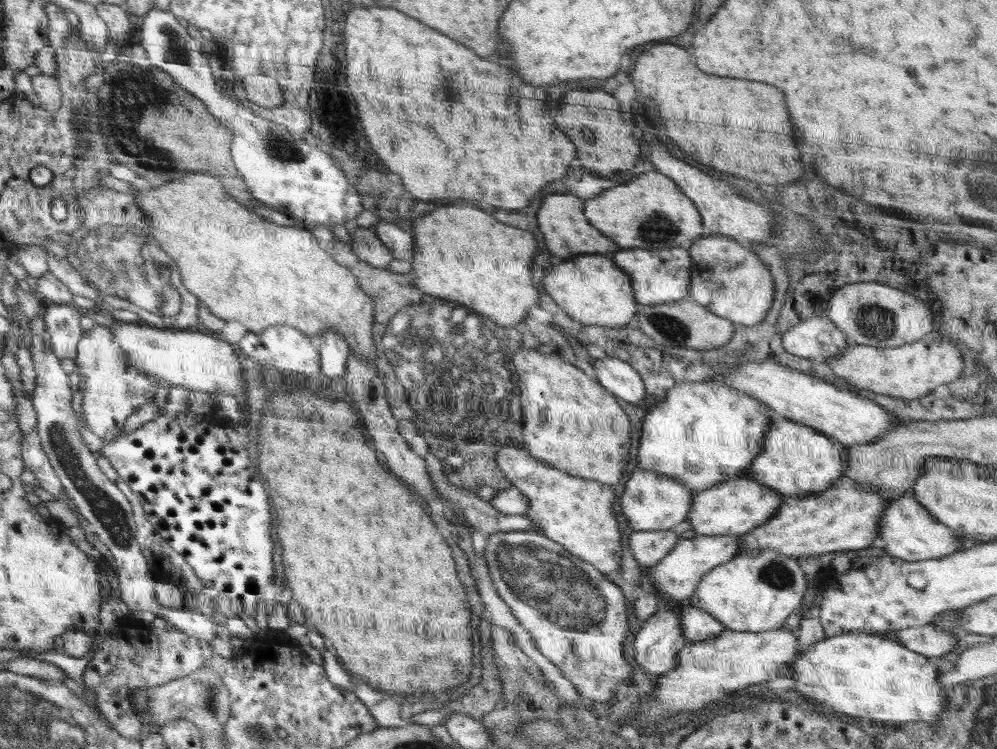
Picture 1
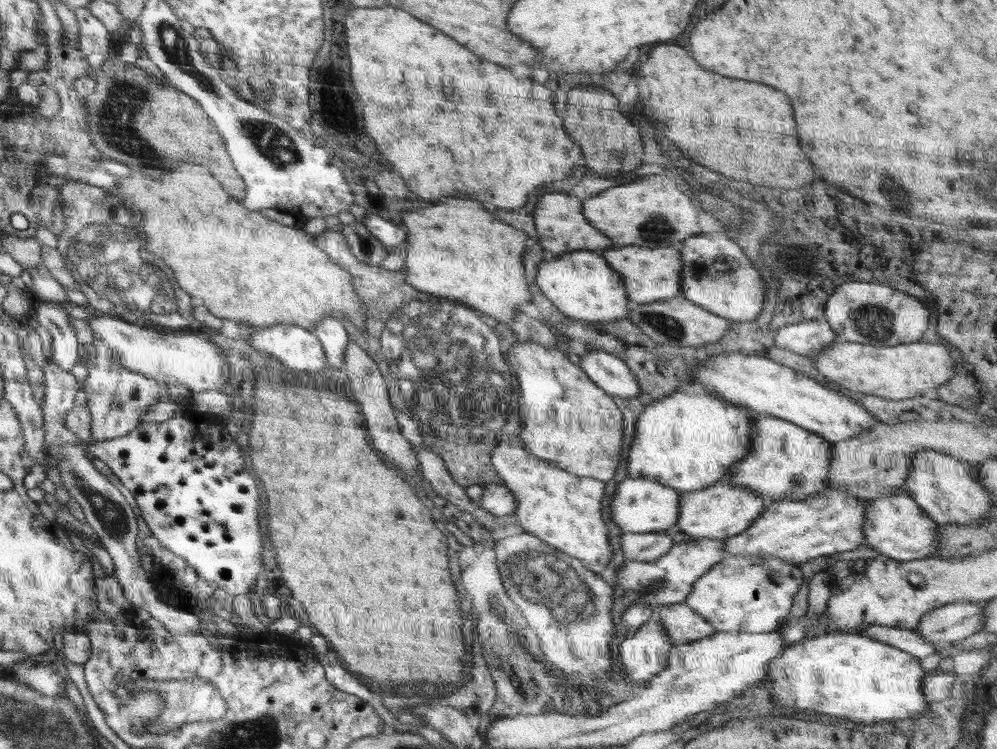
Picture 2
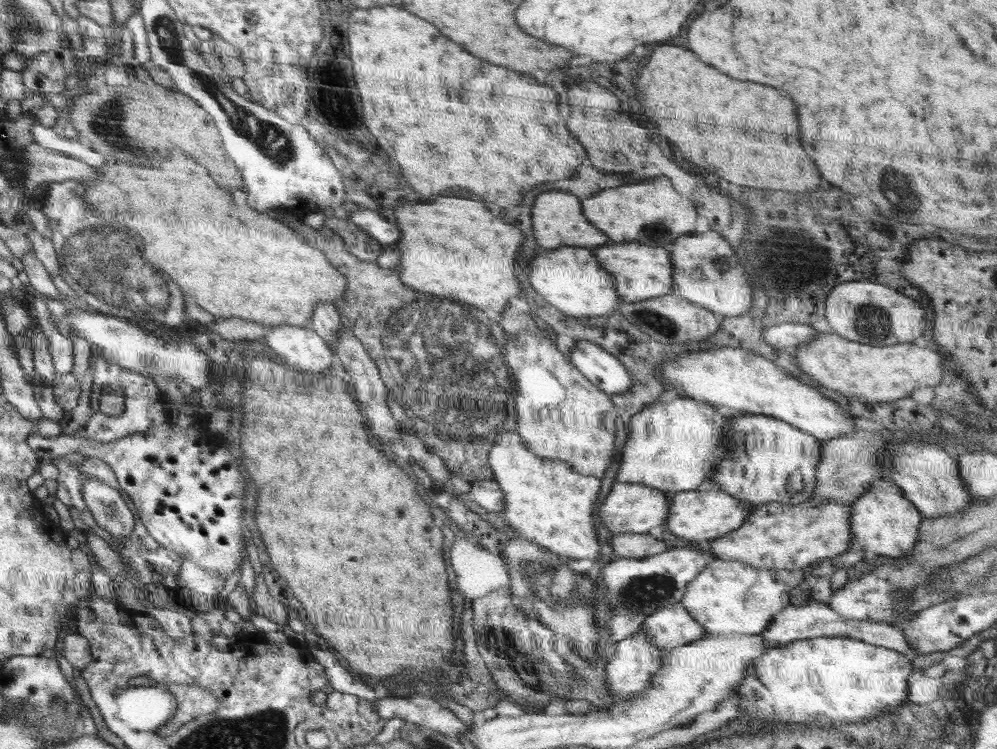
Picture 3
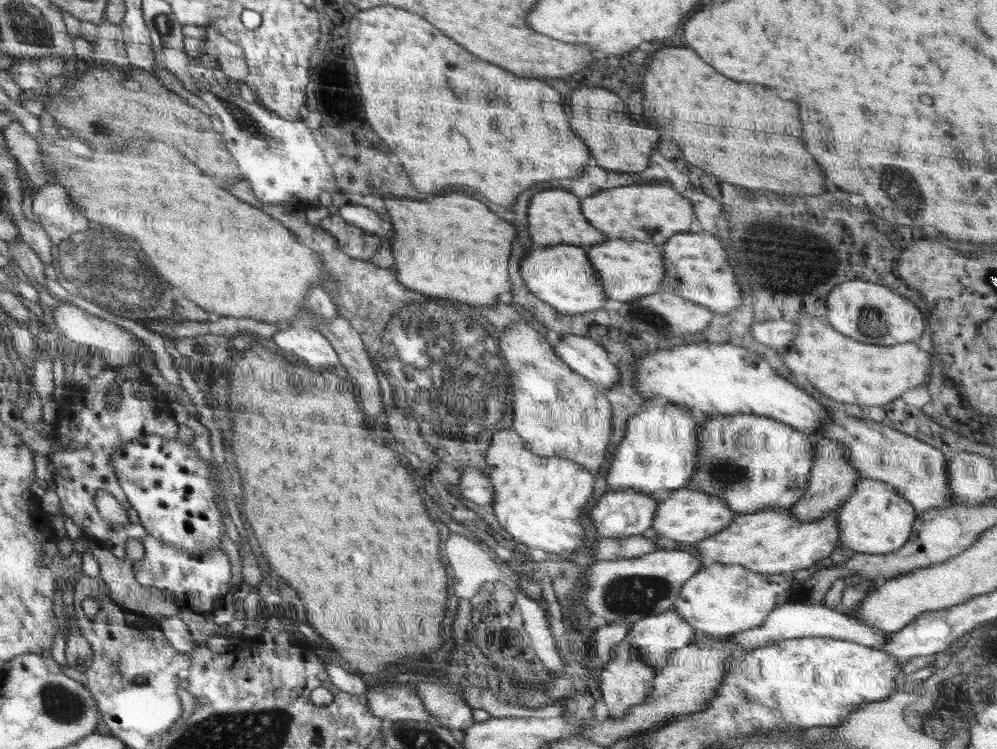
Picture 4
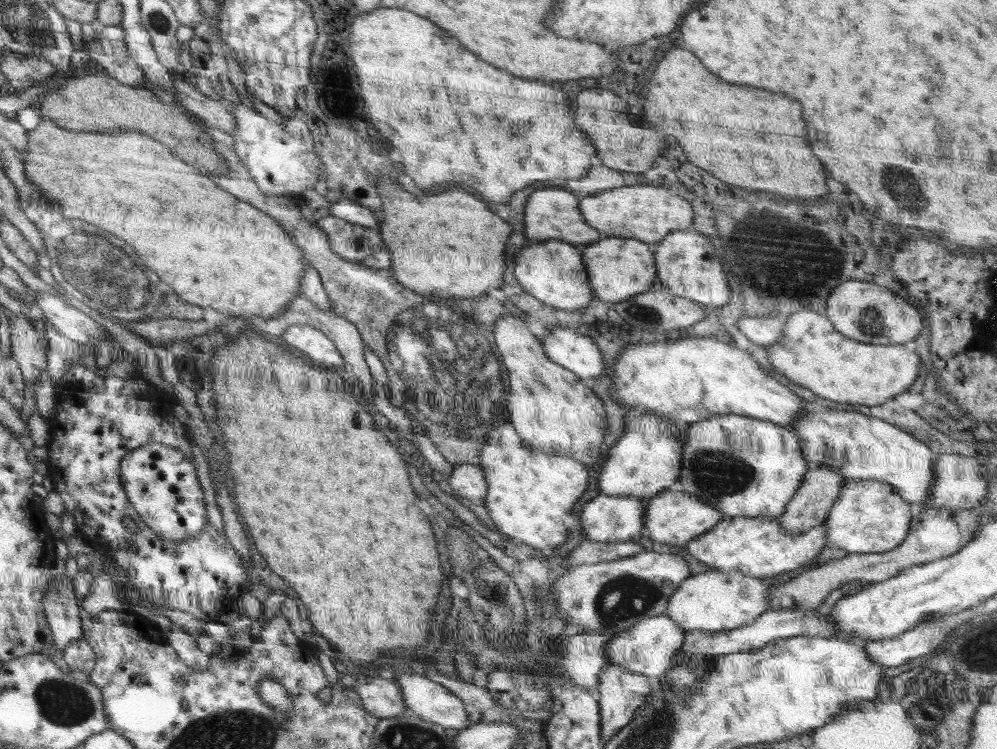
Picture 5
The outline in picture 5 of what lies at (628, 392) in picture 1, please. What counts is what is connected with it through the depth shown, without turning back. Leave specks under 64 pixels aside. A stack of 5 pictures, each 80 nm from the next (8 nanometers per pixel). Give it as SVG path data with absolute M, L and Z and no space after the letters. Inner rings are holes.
M552 327L550 333L541 338L541 345L543 346L545 355L552 362L556 362L556 364L570 370L580 380L586 382L594 380L607 381L609 372L606 372L603 365L603 354L589 336L578 334L569 328Z

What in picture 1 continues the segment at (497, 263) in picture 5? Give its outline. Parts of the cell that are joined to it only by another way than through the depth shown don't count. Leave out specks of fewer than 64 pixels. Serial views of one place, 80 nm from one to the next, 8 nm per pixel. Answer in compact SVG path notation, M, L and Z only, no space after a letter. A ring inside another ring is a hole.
M452 204L438 208L418 220L414 219L409 231L414 236L411 270L416 274L416 285L425 293L442 300L456 301L502 327L514 327L527 320L528 309L539 304L540 292L536 290L530 272L530 262L538 252L538 244L532 234L508 224L500 224L498 220L470 204Z

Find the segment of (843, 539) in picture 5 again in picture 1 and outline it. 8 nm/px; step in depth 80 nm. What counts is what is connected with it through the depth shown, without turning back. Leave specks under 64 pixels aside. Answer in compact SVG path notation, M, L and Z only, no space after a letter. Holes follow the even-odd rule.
M912 490L906 491L899 499L885 508L879 520L878 544L888 554L906 561L942 558L959 550L958 533L944 523L938 522L914 497Z

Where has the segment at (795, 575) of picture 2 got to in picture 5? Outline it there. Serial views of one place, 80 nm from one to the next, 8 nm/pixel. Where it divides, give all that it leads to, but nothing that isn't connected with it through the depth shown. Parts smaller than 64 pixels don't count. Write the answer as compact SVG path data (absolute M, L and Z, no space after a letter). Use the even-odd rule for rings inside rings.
M708 568L704 574L692 575L678 586L665 612L672 621L686 631L705 630L706 633L720 633L749 625L770 611L770 592L776 588L772 578L753 578L740 571L726 573Z

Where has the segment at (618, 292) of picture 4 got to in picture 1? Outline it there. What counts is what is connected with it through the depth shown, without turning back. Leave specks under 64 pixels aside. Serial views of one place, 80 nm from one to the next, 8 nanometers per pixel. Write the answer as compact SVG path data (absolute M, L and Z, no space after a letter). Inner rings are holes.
M686 247L668 250L620 250L612 258L617 267L630 275L636 302L643 305L662 305L688 296L692 263Z

